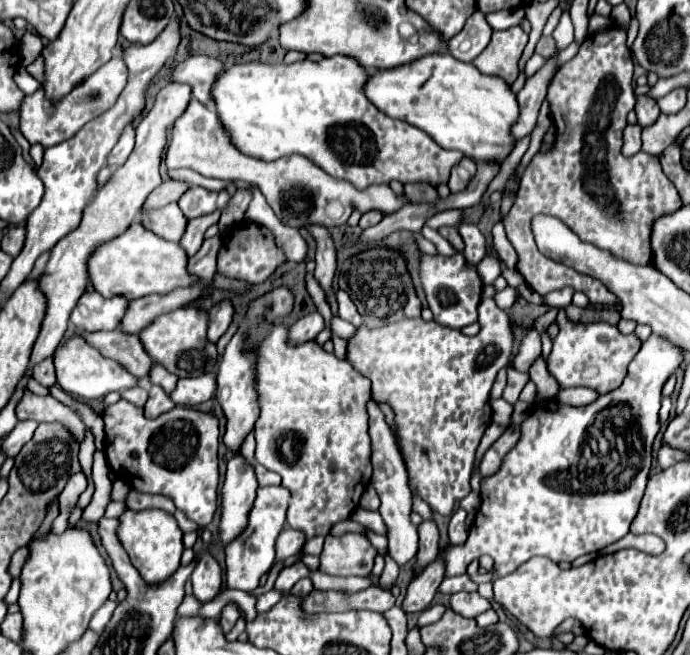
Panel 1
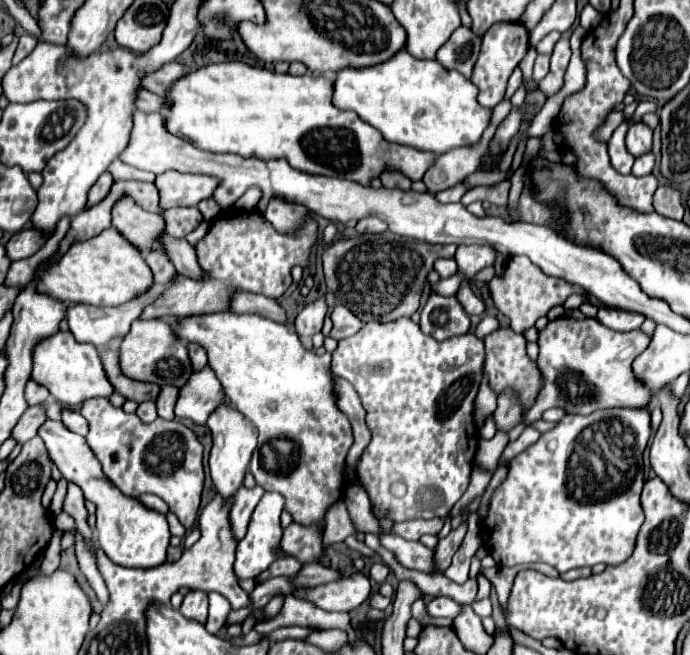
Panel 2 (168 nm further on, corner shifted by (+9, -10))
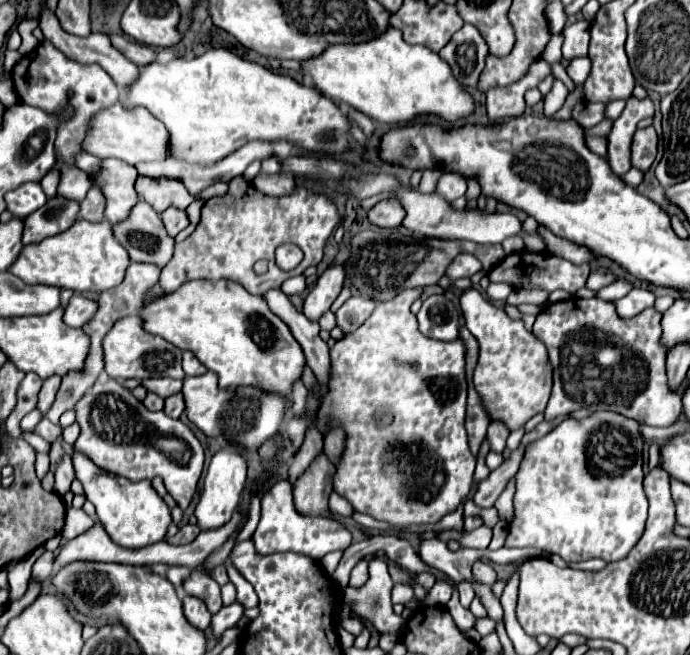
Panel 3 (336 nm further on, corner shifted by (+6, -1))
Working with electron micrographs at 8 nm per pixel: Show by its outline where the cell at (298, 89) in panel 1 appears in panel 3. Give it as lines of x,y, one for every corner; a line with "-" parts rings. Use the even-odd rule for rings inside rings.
209,50
199,58
177,58
169,64
153,62
141,68
137,82
127,90
123,104
127,108
145,106
153,116
157,116
169,130
173,138
173,158
183,158
187,162
213,164
233,150
239,150
247,142
291,142
307,152
341,156
351,150
351,118
335,104
329,96
321,94
315,86
305,86
287,74
277,74
261,64
243,60
229,50

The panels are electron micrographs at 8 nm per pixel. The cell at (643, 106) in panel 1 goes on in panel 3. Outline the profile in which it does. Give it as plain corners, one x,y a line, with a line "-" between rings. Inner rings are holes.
647,126
643,130
637,130
633,134
633,144
631,144
631,164
637,166
639,170
647,172
655,160
655,154
657,154
657,132
655,132
655,128

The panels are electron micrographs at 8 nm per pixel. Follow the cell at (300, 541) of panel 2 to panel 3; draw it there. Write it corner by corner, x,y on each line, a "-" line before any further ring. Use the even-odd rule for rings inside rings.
321,452
305,470
305,474
297,480
293,490
293,502
301,516
321,516
321,518
333,516
329,510
333,476
335,476
335,466

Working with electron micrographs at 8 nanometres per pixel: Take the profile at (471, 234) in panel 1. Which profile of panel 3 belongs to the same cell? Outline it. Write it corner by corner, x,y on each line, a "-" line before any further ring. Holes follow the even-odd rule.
420,289
403,290
393,300
379,304
355,332
349,332
341,340
337,340
337,344
331,348
331,390
325,396
323,408
319,408
321,432
325,430
327,420
341,424
347,432
347,448
341,464
337,466
337,474
333,476
333,490
347,498
357,512
397,526
437,522
445,514
453,512
469,494
477,462
477,458
469,450
465,432
467,348
459,338
453,342
441,342
427,338
417,330
417,318
409,308
420,297
-
407,444
419,444
419,456
433,460
443,472
441,486
427,502
421,500
415,492
409,492
409,488
415,484
415,478
421,474
421,468
417,466
417,462
413,462
411,456
407,456
-
393,454
399,454
399,462
393,462

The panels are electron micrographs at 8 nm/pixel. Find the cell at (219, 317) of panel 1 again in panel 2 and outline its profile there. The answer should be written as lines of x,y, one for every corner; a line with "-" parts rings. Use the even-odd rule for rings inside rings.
188,343
188,355
192,361
194,371
202,371
202,367
206,367
206,351
202,347
198,347
196,343

